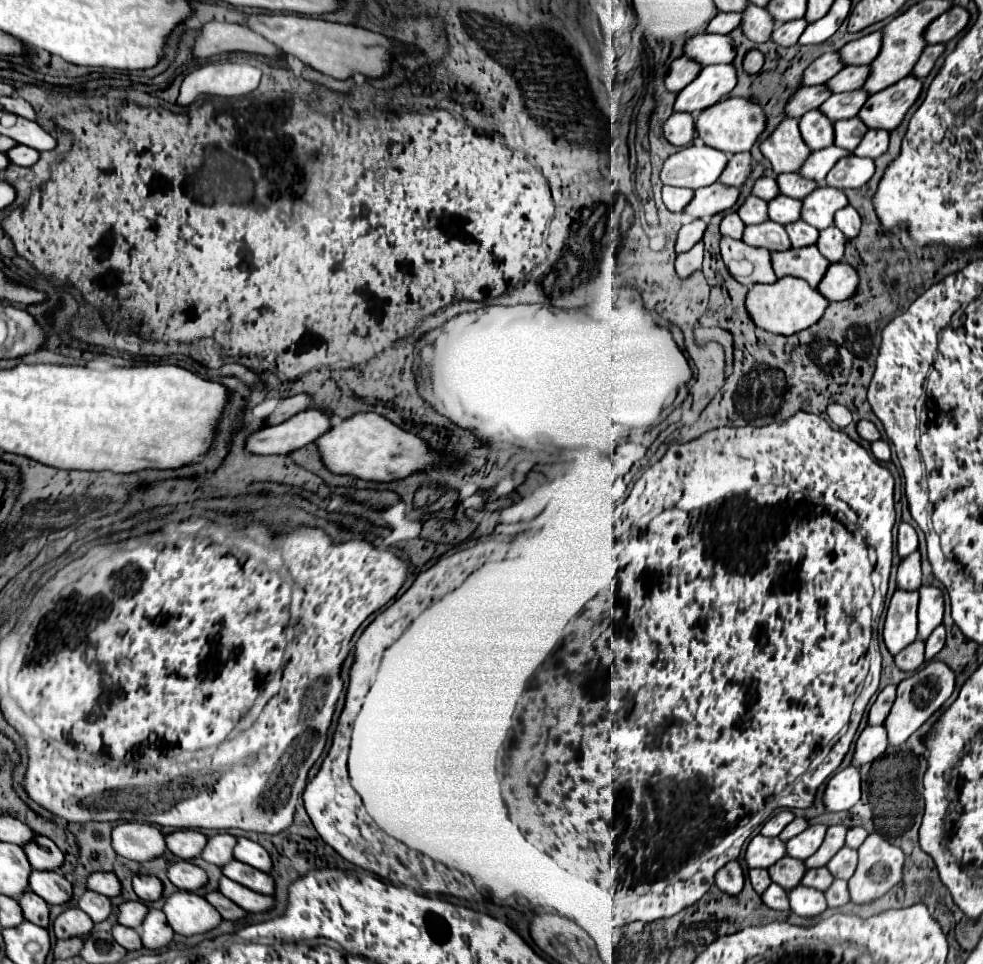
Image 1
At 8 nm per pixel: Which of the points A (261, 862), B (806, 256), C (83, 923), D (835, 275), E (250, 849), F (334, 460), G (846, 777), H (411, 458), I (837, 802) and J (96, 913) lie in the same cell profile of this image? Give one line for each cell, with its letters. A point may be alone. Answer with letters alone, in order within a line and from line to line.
A E
B
C
D
F H
G I
J

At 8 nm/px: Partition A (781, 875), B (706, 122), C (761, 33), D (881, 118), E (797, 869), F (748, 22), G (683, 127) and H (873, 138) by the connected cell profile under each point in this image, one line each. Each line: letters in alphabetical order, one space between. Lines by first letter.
A E
B
C F
D
G
H

